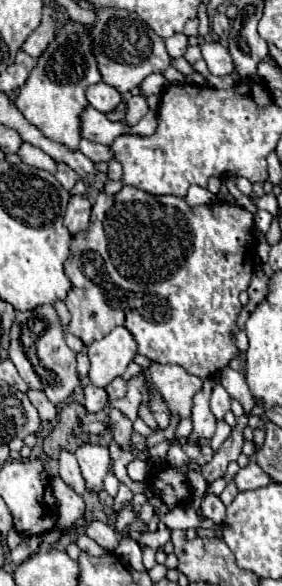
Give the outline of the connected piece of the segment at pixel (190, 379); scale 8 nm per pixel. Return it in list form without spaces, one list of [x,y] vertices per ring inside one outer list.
[[[152,362],[146,372],[158,392],[168,402],[170,412],[178,414],[180,418],[188,418],[192,396],[198,392],[198,386],[202,386],[202,380],[186,372],[182,366],[164,366],[156,362]]]

